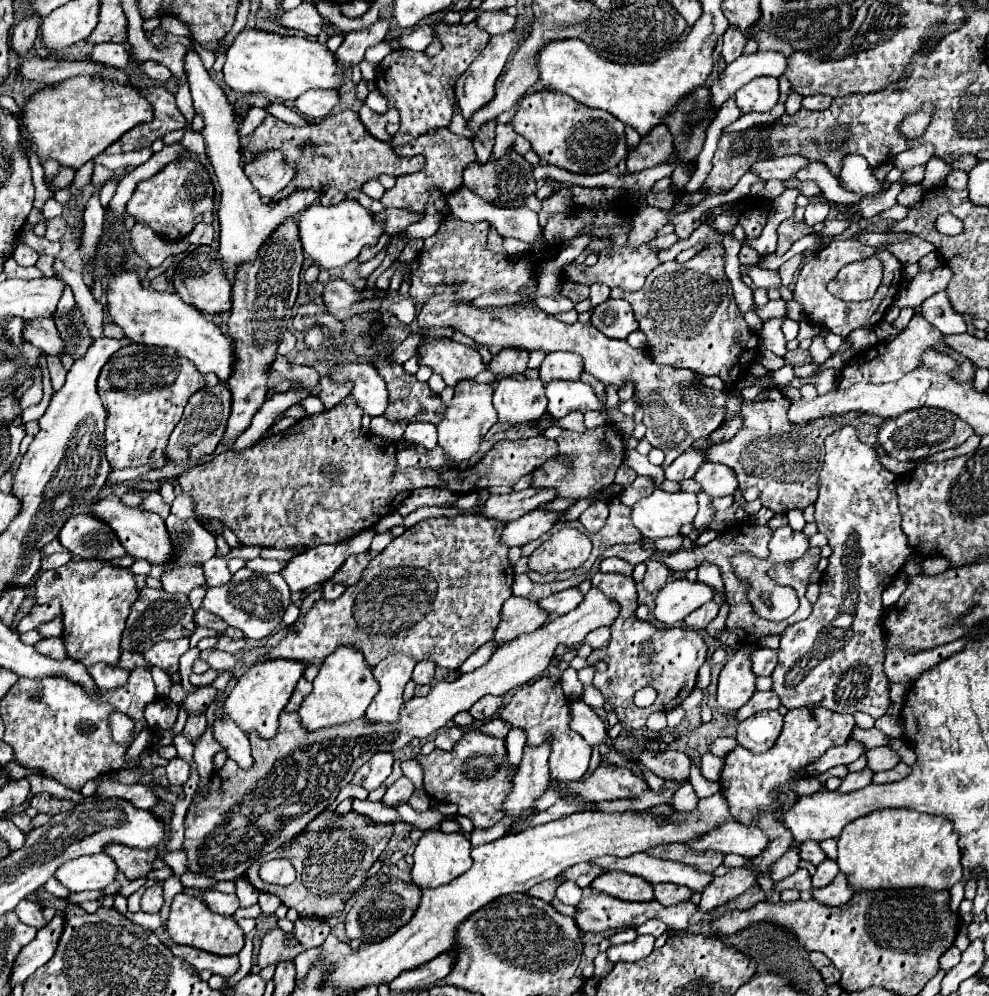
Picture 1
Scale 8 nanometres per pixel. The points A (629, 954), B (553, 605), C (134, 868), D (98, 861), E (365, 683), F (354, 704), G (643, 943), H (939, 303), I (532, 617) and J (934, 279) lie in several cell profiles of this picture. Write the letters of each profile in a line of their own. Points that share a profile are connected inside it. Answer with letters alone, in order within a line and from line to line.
A G
B
C
D
E F
H
I
J

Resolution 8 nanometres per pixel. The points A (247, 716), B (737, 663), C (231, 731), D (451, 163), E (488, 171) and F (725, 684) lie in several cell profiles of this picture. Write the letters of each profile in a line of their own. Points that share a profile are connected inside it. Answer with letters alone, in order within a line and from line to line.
A
B F
C
D
E

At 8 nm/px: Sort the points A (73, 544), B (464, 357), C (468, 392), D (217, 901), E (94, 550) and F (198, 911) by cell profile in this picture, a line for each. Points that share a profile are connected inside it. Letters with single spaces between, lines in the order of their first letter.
A E
B
C
D
F

